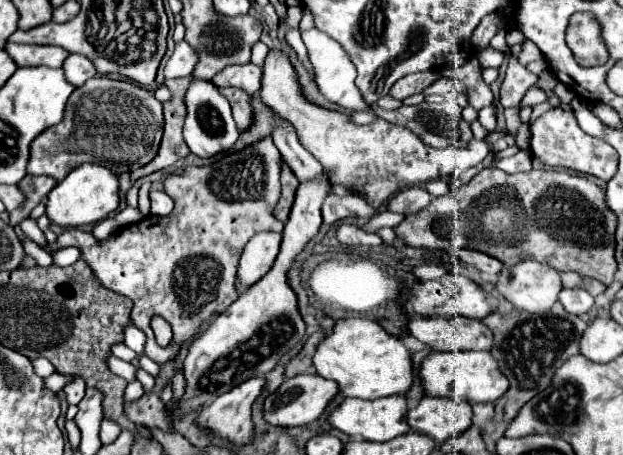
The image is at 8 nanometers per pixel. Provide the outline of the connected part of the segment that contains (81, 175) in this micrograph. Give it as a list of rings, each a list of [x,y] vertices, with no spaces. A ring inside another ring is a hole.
[[[84,163],[82,167],[76,167],[64,181],[60,181],[50,191],[46,201],[46,215],[52,219],[54,225],[60,225],[62,229],[80,227],[106,219],[112,211],[118,209],[118,203],[120,203],[118,177],[102,165]]]

